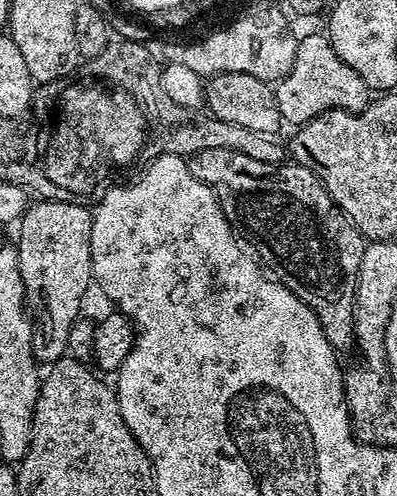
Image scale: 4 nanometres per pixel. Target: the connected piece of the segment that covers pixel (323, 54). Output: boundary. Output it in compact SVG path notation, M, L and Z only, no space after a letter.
M323 34L298 37L293 66L289 74L285 74L274 85L274 90L283 119L288 125L291 123L291 126L307 124L321 113L334 108L359 112L369 103L367 83L361 78L361 74L357 74L357 70L353 70L353 66L345 66L345 62L337 58L337 50L333 50L330 40Z

